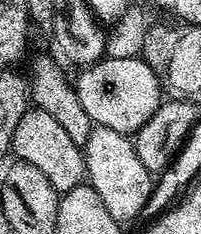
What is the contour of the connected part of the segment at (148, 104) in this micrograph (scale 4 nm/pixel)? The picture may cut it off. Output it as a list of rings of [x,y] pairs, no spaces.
[[[103,57],[98,63],[77,72],[76,90],[80,97],[80,105],[84,105],[84,113],[88,113],[91,124],[108,129],[116,129],[116,133],[133,136],[156,113],[156,109],[164,101],[164,88],[158,82],[156,73],[141,57],[133,59],[111,59]]]

